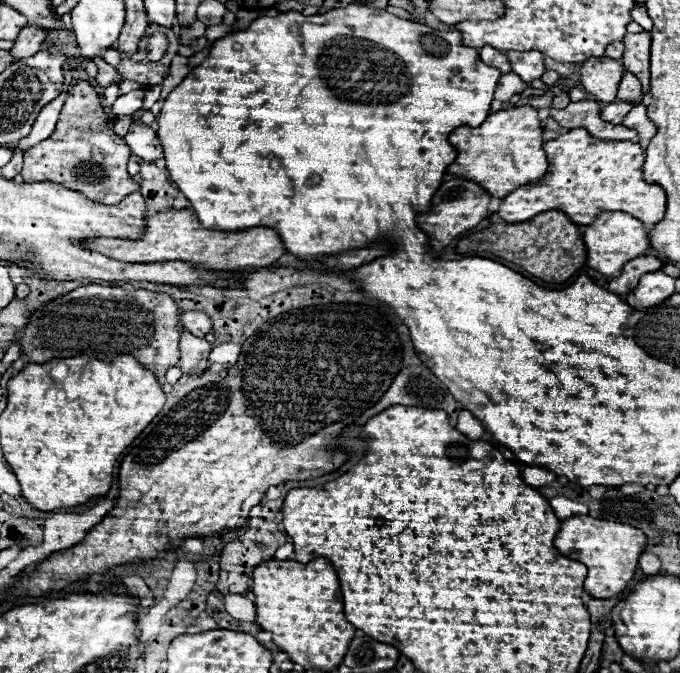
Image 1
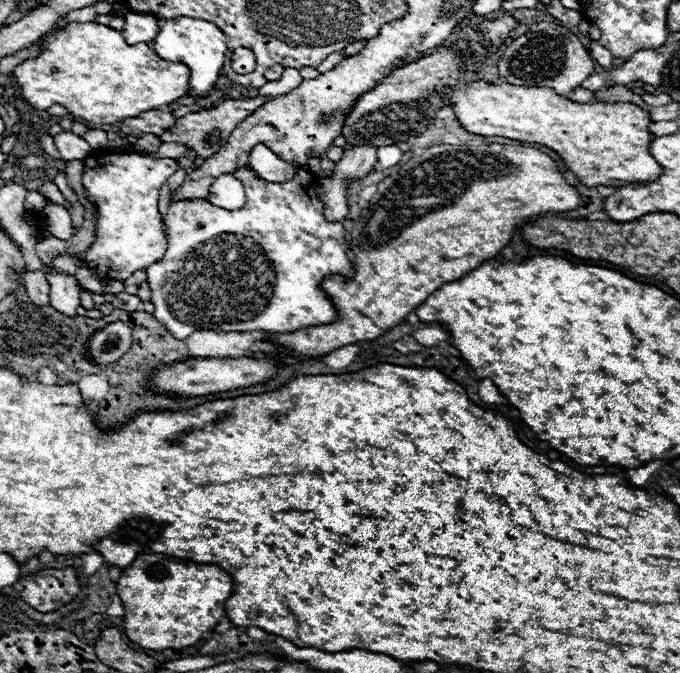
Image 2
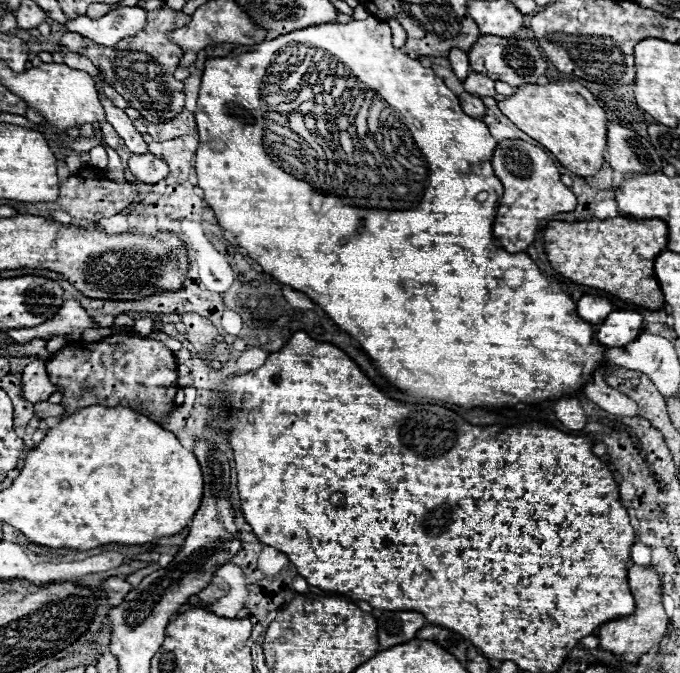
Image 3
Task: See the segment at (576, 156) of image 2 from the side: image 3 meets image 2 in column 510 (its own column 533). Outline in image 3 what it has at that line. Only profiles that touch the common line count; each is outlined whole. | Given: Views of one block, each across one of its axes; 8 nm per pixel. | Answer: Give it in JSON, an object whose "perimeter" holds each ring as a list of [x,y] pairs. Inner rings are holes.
{"perimeter":[[[580,82],[560,84],[526,84],[510,98],[498,102],[500,112],[510,118],[522,132],[550,150],[558,162],[576,176],[588,178],[602,168],[606,150],[606,114],[598,100]]]}

